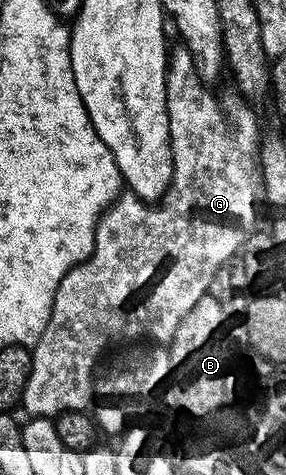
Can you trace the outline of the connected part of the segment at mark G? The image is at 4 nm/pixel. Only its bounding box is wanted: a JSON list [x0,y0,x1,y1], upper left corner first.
[21,44,261,419]

